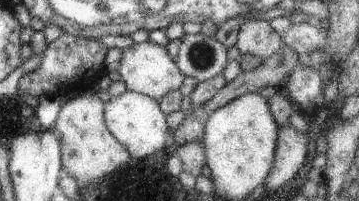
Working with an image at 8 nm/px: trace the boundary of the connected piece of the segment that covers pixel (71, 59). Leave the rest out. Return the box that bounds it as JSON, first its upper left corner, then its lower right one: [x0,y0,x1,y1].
[18,35,108,99]

